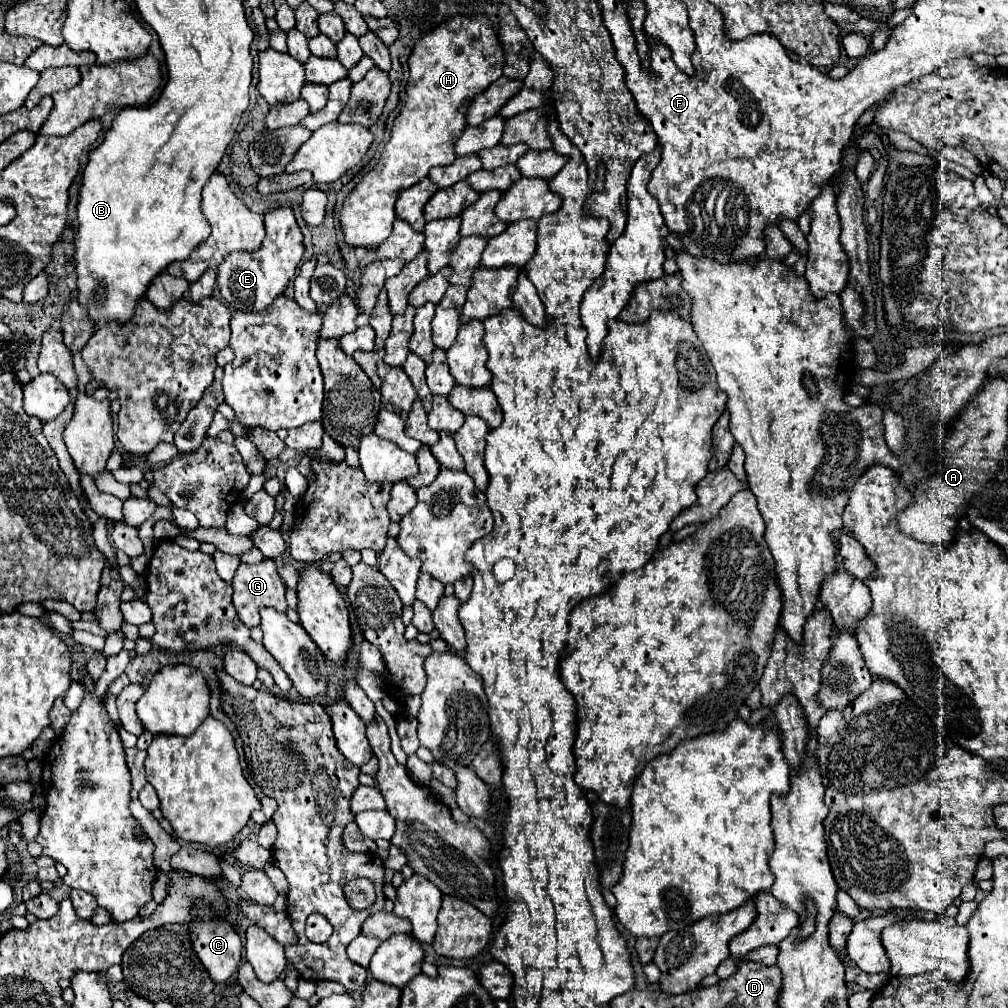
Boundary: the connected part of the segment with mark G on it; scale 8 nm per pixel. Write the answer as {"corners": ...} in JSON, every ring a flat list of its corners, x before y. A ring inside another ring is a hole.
{"corners":[[266,559,260,565,242,563,232,579,232,587,234,607,246,627,260,625,260,609,264,607,274,607,280,613,288,611,284,597,286,585,272,559]]}

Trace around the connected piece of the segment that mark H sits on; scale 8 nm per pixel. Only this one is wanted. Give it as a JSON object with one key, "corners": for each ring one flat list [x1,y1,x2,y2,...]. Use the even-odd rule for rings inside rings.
{"corners":[[458,15,436,29,438,31,426,33,416,43,408,59,408,99,394,119,392,135,380,155,380,161,362,177,342,205,340,225,344,241,350,247,376,249,390,235,396,219,394,203,398,193,422,181,432,167,450,165,456,159,454,143,466,127,464,115,468,103,502,75,504,53,490,21,484,15]]}

